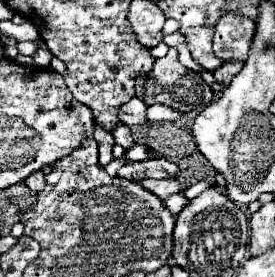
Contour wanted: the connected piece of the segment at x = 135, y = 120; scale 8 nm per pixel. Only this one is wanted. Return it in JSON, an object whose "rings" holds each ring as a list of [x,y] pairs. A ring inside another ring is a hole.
{"rings":[[[134,97],[124,107],[120,107],[120,121],[124,125],[128,125],[128,127],[132,127],[132,125],[144,125],[144,123],[148,123],[146,111],[148,111],[148,107],[138,97]]]}

